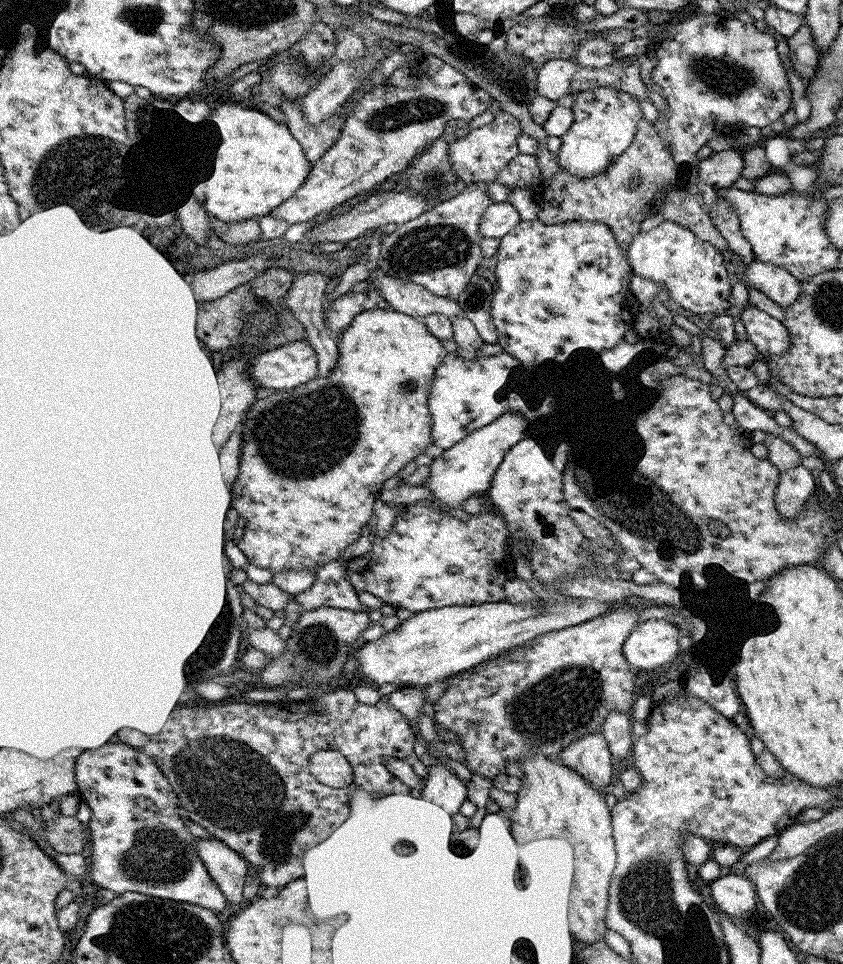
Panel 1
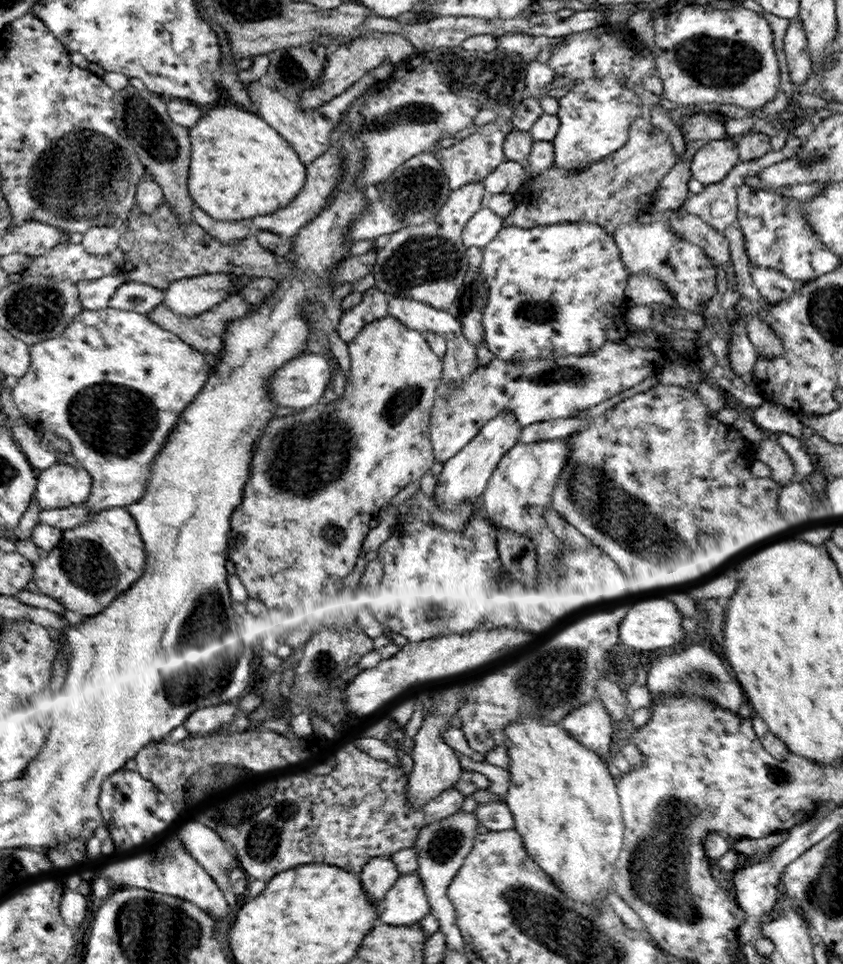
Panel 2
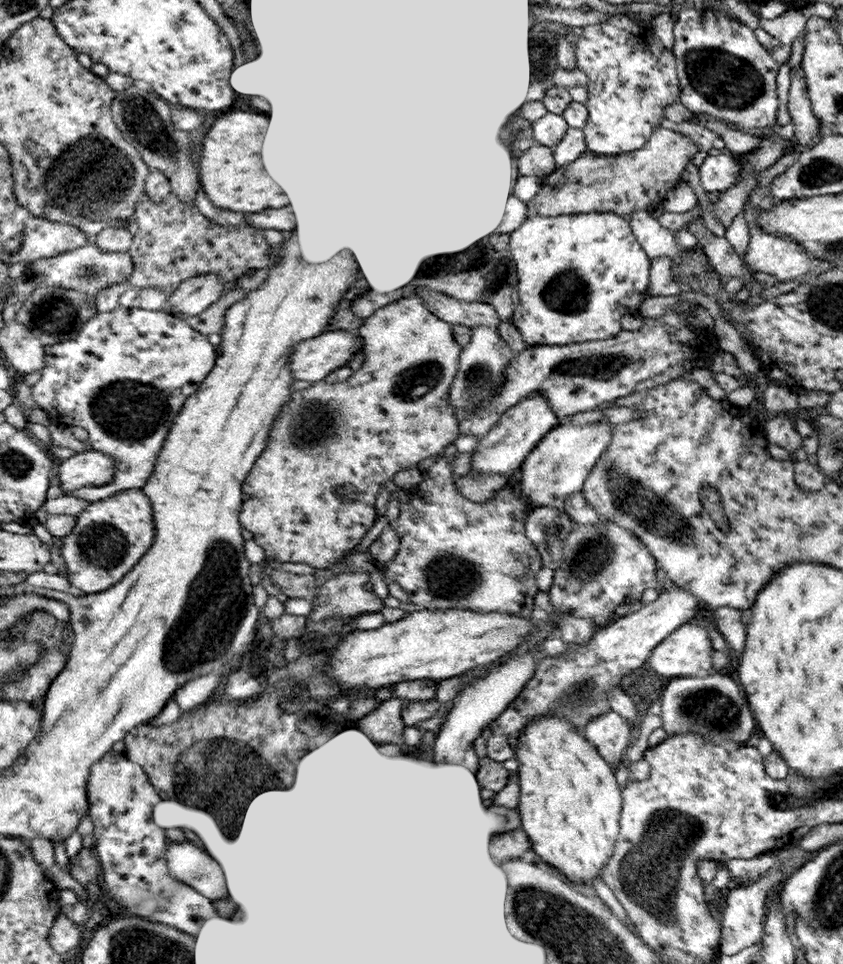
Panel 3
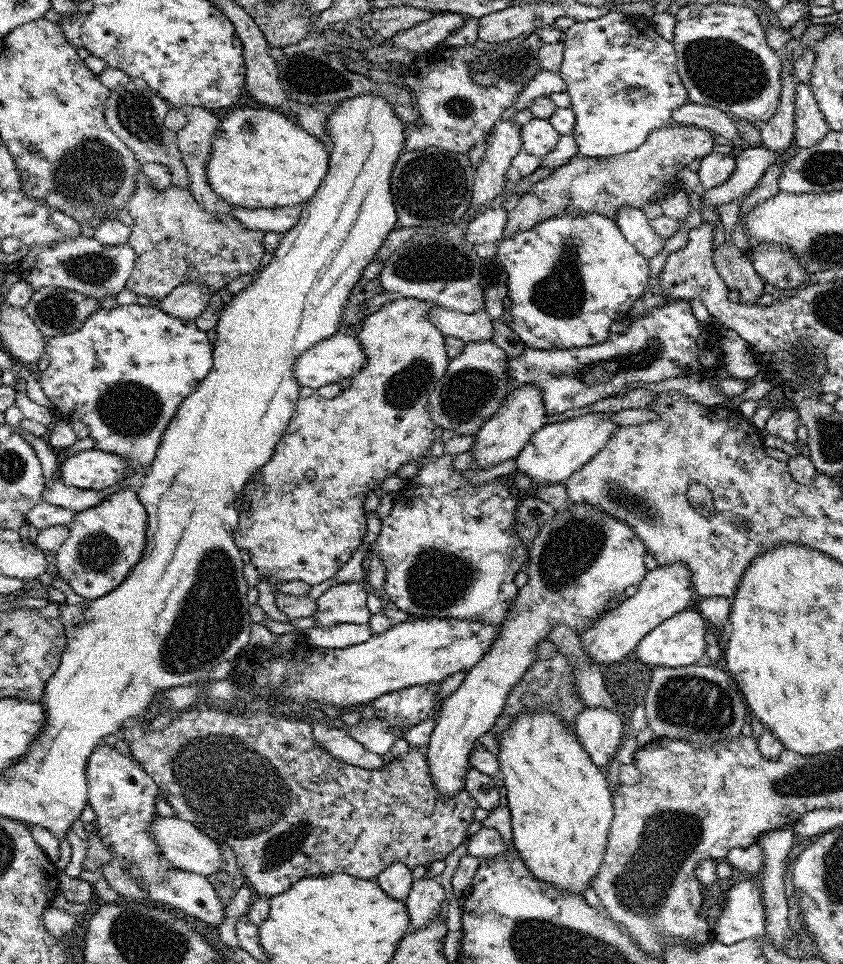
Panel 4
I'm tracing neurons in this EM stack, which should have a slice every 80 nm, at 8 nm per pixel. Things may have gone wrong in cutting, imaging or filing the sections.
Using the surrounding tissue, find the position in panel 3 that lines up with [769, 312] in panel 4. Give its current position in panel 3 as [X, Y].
[768, 309]

